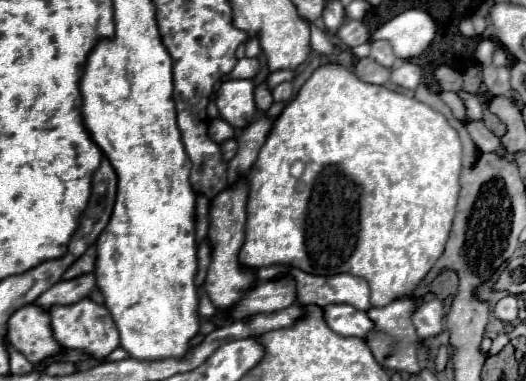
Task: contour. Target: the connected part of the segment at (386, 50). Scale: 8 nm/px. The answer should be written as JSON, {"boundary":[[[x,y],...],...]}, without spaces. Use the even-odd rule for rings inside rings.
{"boundary":[[[373,40],[371,42],[371,58],[387,68],[391,68],[395,64],[395,54],[393,54],[391,44],[387,40]]]}

